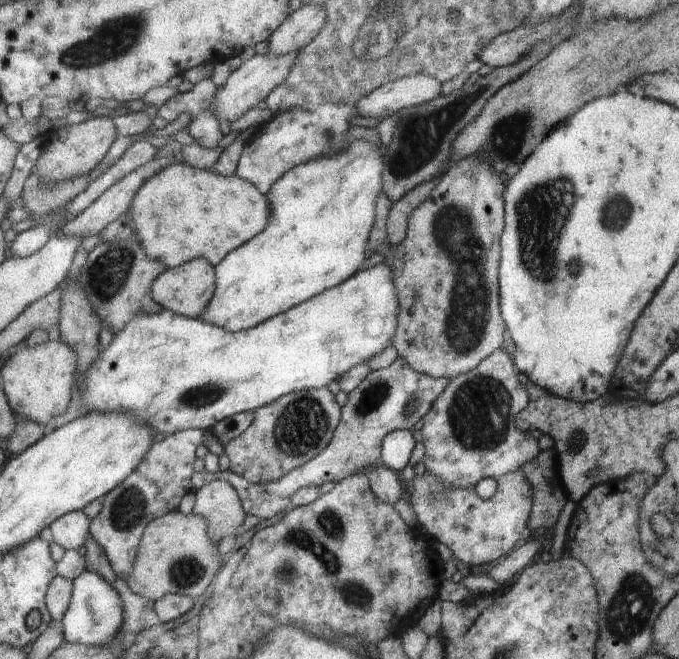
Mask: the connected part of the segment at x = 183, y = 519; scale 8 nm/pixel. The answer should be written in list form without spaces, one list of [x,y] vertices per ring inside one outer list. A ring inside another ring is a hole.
[[[179,510],[166,513],[163,517],[154,520],[150,528],[145,528],[146,536],[142,536],[140,552],[138,552],[137,567],[133,576],[128,578],[132,590],[151,602],[161,599],[169,594],[186,595],[200,598],[208,586],[212,586],[212,578],[218,572],[218,548],[213,540],[210,540],[208,520],[205,516],[194,513],[182,514]]]

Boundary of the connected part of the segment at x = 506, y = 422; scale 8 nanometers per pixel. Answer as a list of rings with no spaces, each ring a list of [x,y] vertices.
[[[504,350],[494,351],[470,372],[452,377],[449,386],[445,388],[421,422],[425,446],[425,455],[422,460],[425,470],[438,476],[444,485],[452,486],[452,488],[474,487],[483,478],[498,480],[505,474],[518,470],[524,462],[536,458],[540,452],[537,436],[522,432],[516,425],[517,415],[528,404],[528,389],[521,383],[520,378],[516,378],[514,364]]]

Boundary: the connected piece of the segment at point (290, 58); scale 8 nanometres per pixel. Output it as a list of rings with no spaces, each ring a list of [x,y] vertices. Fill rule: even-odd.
[[[270,52],[262,55],[256,54],[232,71],[228,80],[226,80],[226,84],[216,88],[216,94],[214,94],[214,100],[212,100],[212,110],[214,110],[219,122],[222,120],[234,122],[248,110],[265,101],[274,87],[280,86],[288,78],[296,59],[297,52],[290,52],[290,54],[284,54],[284,56],[276,56],[276,54],[270,54]]]

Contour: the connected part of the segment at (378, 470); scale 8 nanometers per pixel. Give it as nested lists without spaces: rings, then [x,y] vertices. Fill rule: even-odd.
[[[378,464],[369,469],[367,473],[373,492],[386,504],[395,505],[401,497],[405,497],[402,482],[392,469],[384,464]]]

